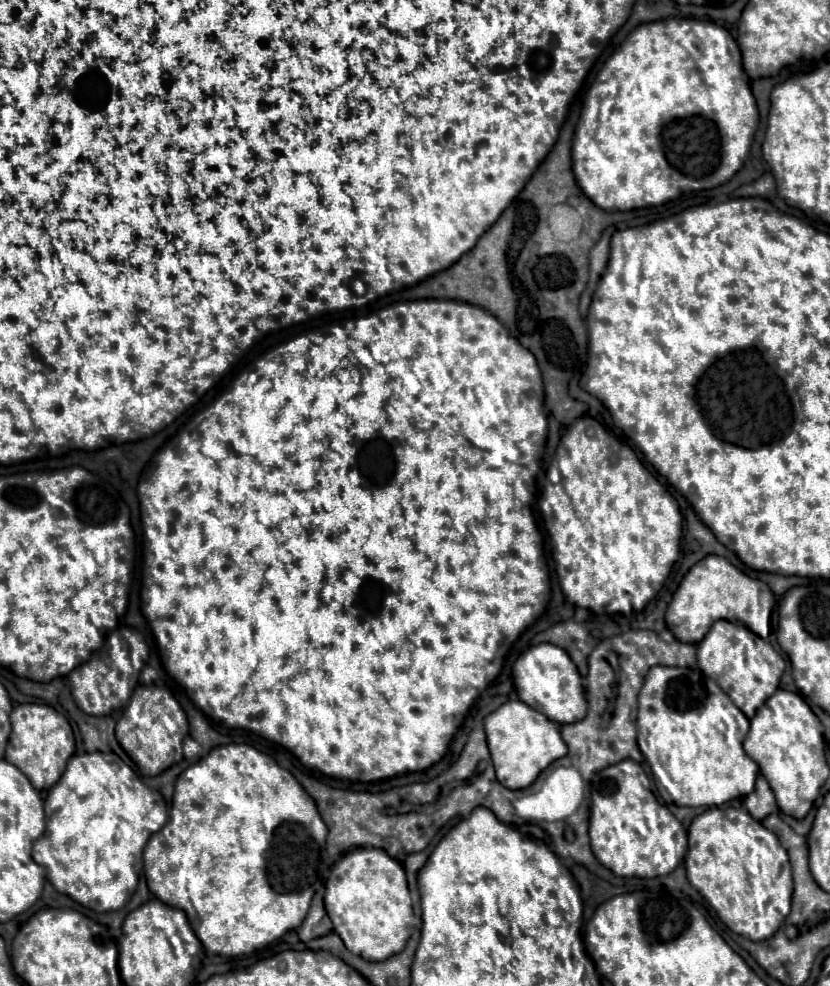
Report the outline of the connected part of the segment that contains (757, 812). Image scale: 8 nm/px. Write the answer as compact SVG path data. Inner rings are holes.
M764 776L756 778L756 788L750 796L746 796L746 810L750 812L752 818L756 820L764 820L766 816L778 812L778 804L776 798L768 786L768 782L764 780Z

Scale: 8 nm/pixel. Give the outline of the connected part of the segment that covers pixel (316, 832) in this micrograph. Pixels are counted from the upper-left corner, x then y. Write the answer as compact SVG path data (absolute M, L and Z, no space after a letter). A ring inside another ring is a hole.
M228 744L228 746L216 746L212 748L202 760L192 764L186 772L182 772L176 780L175 791L172 798L172 810L170 810L170 820L168 824L150 836L146 848L144 848L144 874L146 882L152 894L156 894L162 902L168 906L180 908L186 912L192 930L196 932L198 940L204 944L206 950L220 954L220 956L240 956L240 954L250 954L274 940L278 940L282 934L288 930L296 930L310 908L310 900L316 892L316 882L318 888L322 886L322 872L326 868L326 834L328 828L316 808L316 802L310 798L310 794L300 786L300 782L278 762L270 756L264 754L252 746L246 744Z

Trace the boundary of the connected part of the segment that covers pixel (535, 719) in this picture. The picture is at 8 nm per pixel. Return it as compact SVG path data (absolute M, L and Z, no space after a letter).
M520 700L506 702L490 716L486 716L484 728L488 736L488 748L496 770L496 778L502 786L510 790L528 788L550 762L562 758L568 752L558 726Z

